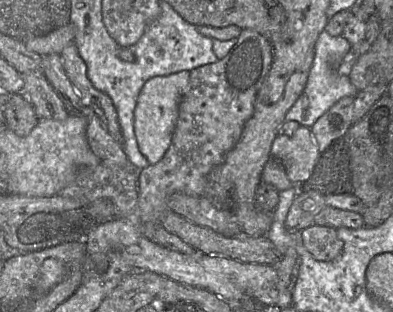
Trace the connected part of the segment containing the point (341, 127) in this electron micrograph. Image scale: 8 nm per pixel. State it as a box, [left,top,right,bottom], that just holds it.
[310,96,354,152]

